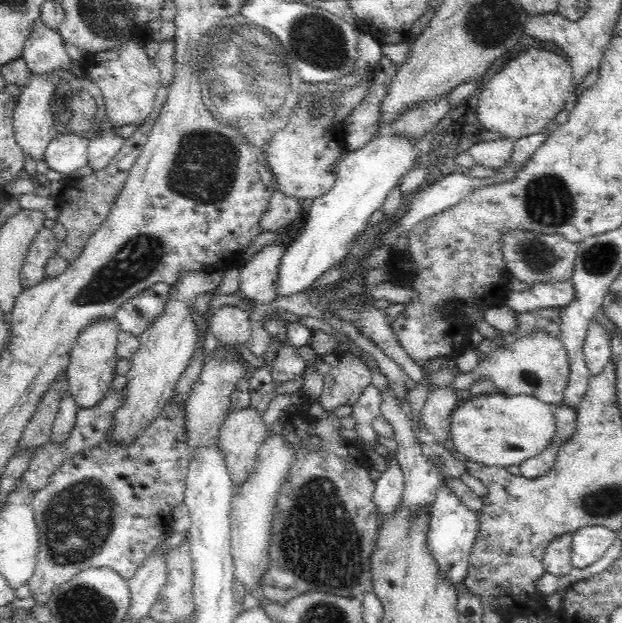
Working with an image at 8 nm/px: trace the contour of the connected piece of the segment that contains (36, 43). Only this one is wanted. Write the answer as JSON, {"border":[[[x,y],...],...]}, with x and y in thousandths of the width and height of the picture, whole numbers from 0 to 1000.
{"border":[[[63,30],[53,39],[53,50],[39,69],[35,93],[48,119],[80,119],[98,114],[117,120],[116,98],[105,83],[103,63],[69,40]]]}

